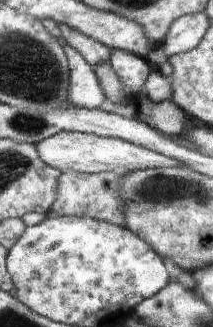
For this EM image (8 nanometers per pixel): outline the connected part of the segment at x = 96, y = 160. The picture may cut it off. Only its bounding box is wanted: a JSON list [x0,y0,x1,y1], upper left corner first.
[36,131,186,174]

